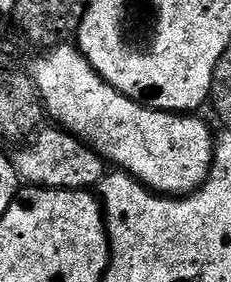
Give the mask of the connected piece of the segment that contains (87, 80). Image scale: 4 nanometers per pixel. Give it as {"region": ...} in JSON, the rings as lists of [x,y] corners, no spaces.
{"region":[[[66,43],[57,46],[40,54],[41,57],[34,63],[31,68],[31,76],[37,85],[37,92],[41,94],[41,104],[44,112],[54,117],[56,124],[64,129],[66,133],[72,133],[82,145],[87,145],[99,154],[110,166],[116,167],[118,170],[124,171],[131,177],[136,177],[138,181],[147,189],[153,190],[158,195],[188,195],[197,192],[205,180],[209,178],[209,168],[213,166],[213,151],[215,148],[215,133],[209,130],[209,125],[205,121],[200,121],[197,115],[187,113],[164,113],[161,109],[147,109],[140,105],[138,101],[132,101],[131,98],[125,97],[115,87],[111,87],[97,74],[95,67],[91,67],[91,63],[82,55],[80,48],[74,47],[72,44]]]}

